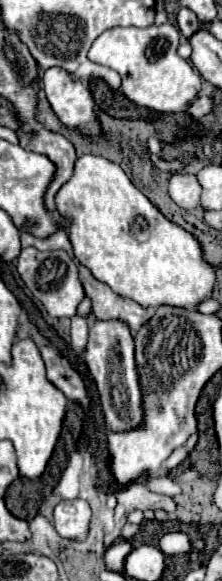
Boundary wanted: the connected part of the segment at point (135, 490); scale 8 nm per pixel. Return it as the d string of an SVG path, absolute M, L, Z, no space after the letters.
M135 481L127 487L121 487L117 491L117 509L115 509L115 521L117 521L117 527L121 529L125 523L127 523L127 515L135 509L139 511L175 511L175 501L171 497L163 497L163 495L157 495L153 491L149 491L143 483Z

